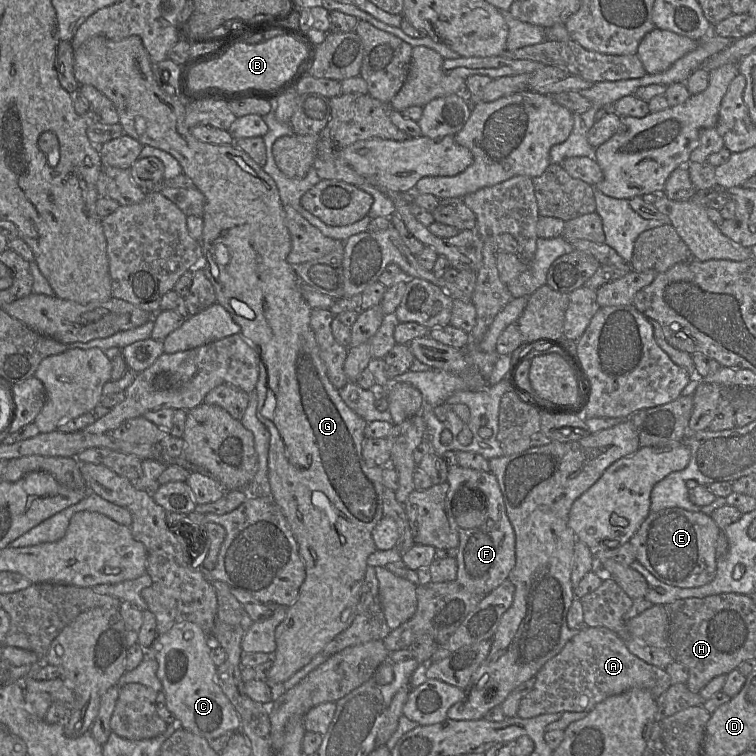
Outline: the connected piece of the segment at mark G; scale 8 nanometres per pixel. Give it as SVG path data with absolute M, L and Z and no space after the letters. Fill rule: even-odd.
M94 36L89 38L74 52L74 75L80 85L94 86L113 102L119 116L119 123L123 127L125 134L139 141L142 145L149 145L171 154L181 165L183 173L191 178L196 188L205 197L205 205L202 215L203 232L200 239L202 260L199 261L199 264L195 268L203 270L205 276L213 285L217 303L228 311L233 321L240 326L240 334L242 337L253 346L259 355L259 378L254 392L257 395L258 401L256 411L257 418L265 425L270 433L268 448L269 496L284 514L290 530L295 537L299 554L306 569L306 578L300 587L298 598L292 605L287 607L286 617L277 626L275 631L276 651L272 655L273 666L266 681L270 686L284 683L298 670L307 665L316 655L321 653L324 647L335 636L347 629L356 615L360 591L368 566L367 558L377 550L372 538L372 531L377 523L384 517L383 493L385 486L383 485L383 467L368 466L362 455L362 444L366 438L365 428L368 423L345 404L338 390L328 379L325 365L320 357L320 351L314 332L310 326L312 309L302 296L300 290L302 283L294 270L294 266L287 262L287 256L291 250L291 238L286 226L284 207L273 178L235 144L209 144L193 137L190 133L190 128L185 122L186 101L183 101L179 97L170 95L157 84L152 72L152 61L140 37L128 36L121 40L112 40L104 36ZM230 299L238 299L246 303L255 312L255 318L249 320L237 314L229 303Z

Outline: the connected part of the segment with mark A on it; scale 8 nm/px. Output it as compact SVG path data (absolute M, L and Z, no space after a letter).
M584 626L535 675L531 691L519 703L517 716L591 711L606 698L633 688L648 690L655 700L671 685L670 675L633 655L624 641L606 627Z

